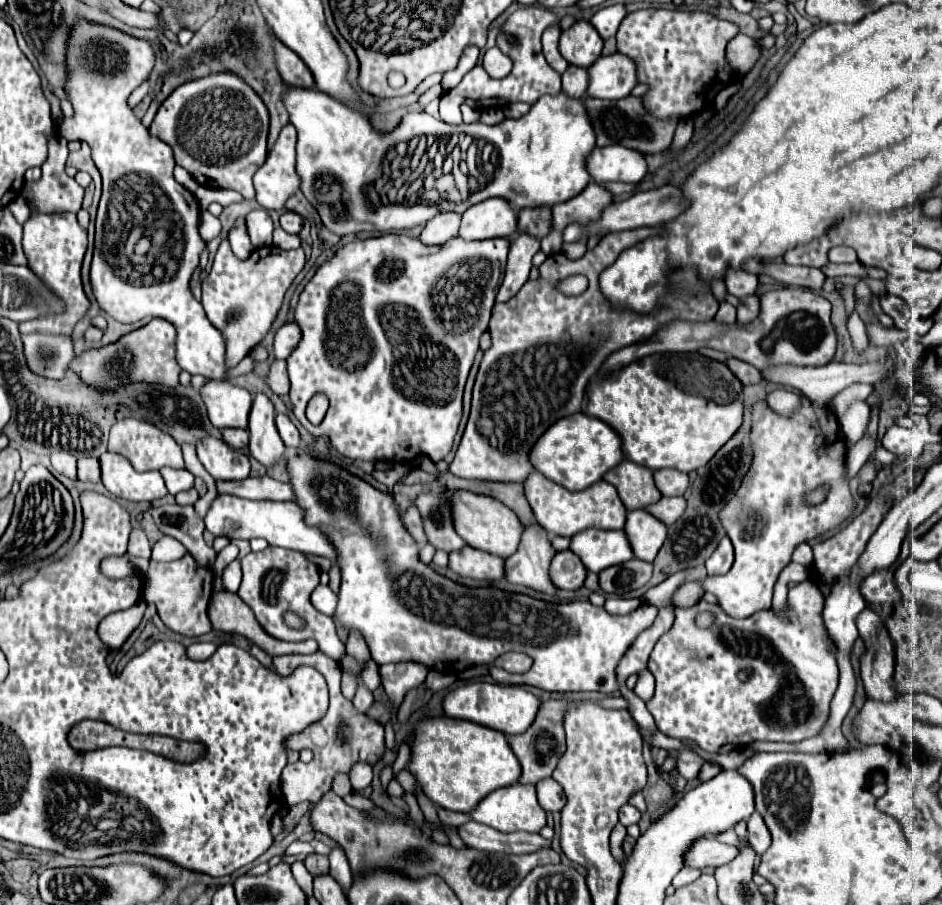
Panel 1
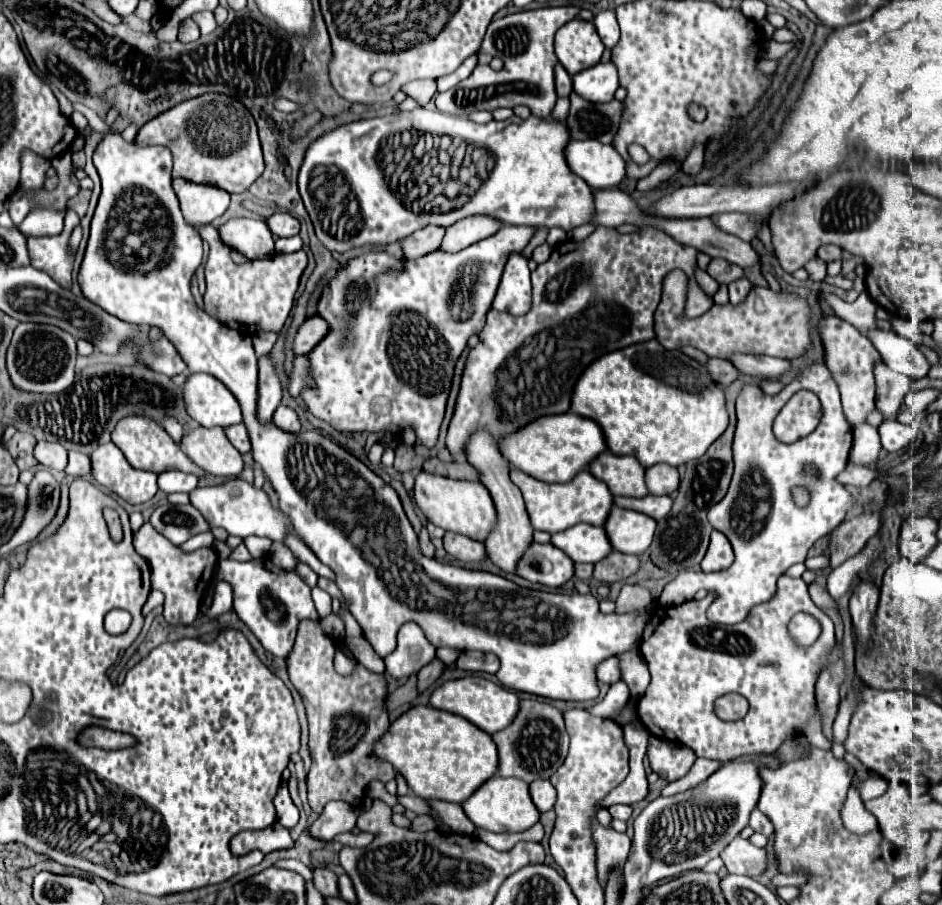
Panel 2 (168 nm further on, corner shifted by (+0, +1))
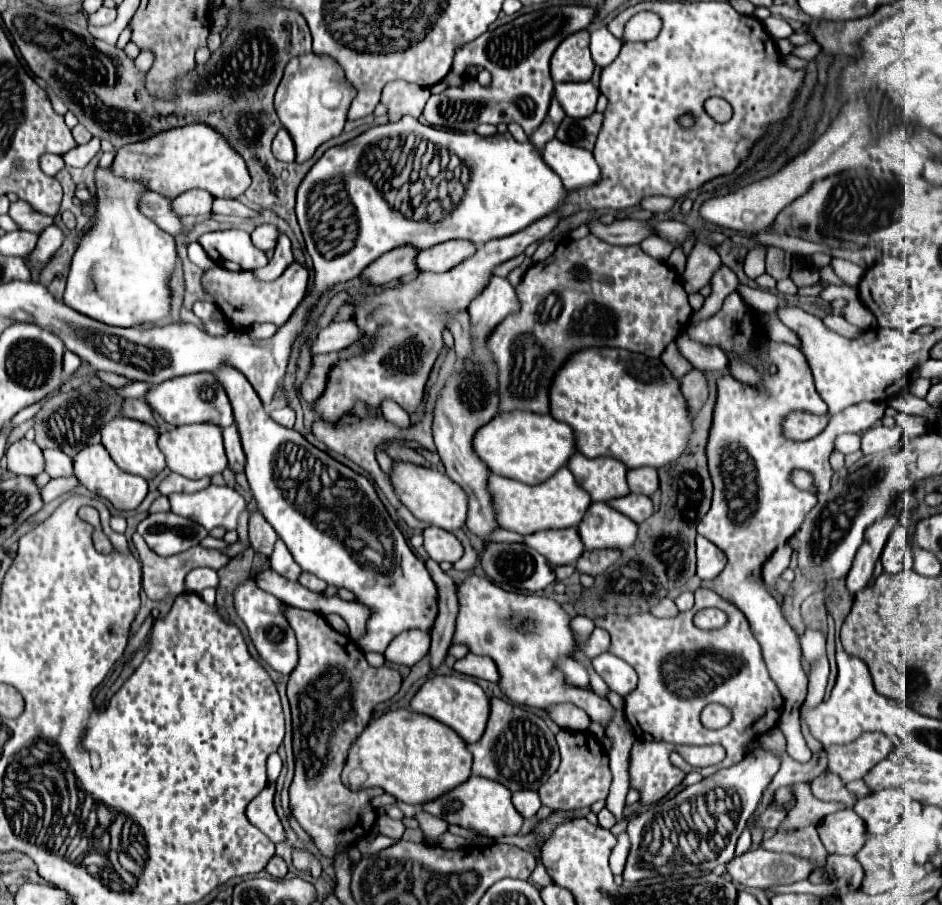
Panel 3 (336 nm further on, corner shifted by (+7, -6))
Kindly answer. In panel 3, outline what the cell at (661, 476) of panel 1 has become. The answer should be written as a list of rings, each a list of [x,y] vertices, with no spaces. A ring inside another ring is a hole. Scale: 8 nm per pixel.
[[[636,468],[636,470],[628,470],[628,486],[630,492],[634,494],[654,494],[658,490],[658,474],[656,468]]]

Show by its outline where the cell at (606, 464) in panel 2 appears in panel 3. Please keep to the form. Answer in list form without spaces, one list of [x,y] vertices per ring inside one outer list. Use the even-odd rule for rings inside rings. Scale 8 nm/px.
[[[576,452],[566,466],[574,474],[576,484],[590,494],[592,502],[608,502],[630,492],[626,482],[628,468],[620,460],[608,456],[586,458]]]

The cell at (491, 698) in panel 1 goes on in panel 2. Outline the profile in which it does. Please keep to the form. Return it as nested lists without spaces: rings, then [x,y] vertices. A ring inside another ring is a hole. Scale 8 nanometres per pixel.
[[[463,677],[455,681],[447,681],[441,687],[437,687],[431,695],[431,705],[441,711],[449,711],[455,715],[465,717],[479,729],[487,731],[489,735],[505,729],[511,725],[511,721],[517,717],[519,711],[519,695],[511,689],[505,689],[503,685],[497,685],[483,677]]]

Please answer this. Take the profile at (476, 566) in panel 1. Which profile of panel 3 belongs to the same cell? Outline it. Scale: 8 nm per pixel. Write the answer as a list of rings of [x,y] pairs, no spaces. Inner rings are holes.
[[[430,526],[426,528],[424,532],[424,550],[428,552],[428,556],[434,560],[434,562],[456,562],[462,558],[464,554],[464,548],[460,544],[460,540],[442,530],[442,528],[436,528],[436,526]]]

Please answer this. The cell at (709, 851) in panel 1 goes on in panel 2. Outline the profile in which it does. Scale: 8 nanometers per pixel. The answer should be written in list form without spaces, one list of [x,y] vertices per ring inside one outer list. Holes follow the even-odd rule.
[[[735,837],[721,851],[721,859],[723,859],[729,873],[747,875],[747,877],[753,877],[753,879],[757,879],[767,867],[765,849],[759,849],[759,847],[751,845],[749,841],[741,839],[741,837]]]

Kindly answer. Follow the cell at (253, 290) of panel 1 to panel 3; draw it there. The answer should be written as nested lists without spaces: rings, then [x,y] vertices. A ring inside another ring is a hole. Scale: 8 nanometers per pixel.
[[[292,262],[278,280],[260,282],[250,272],[230,272],[224,268],[214,268],[210,272],[204,272],[202,284],[216,298],[216,306],[224,312],[226,320],[232,326],[238,326],[240,330],[246,330],[256,322],[272,322],[276,326],[282,326],[306,296],[308,270],[302,264]]]

